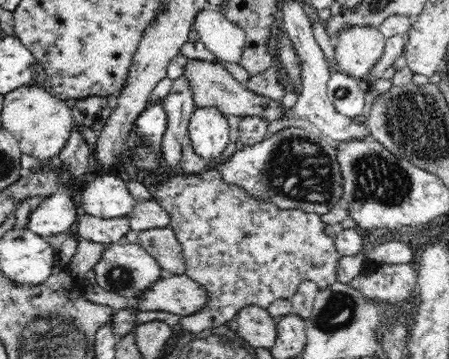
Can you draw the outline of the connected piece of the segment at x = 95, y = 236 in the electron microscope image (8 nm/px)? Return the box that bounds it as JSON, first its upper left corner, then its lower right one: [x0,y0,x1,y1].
[78,213,130,243]

